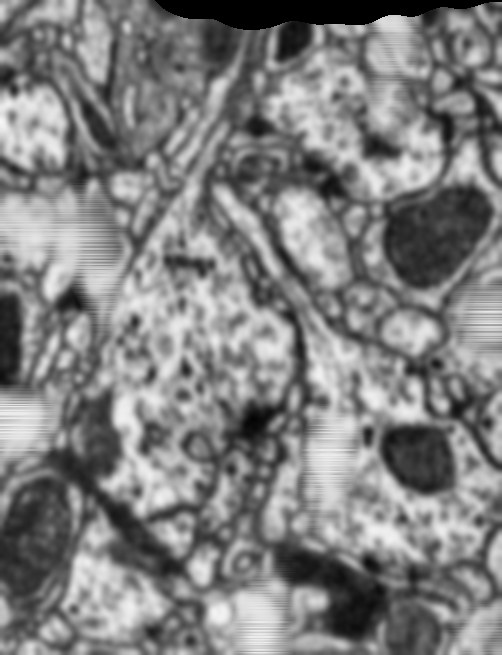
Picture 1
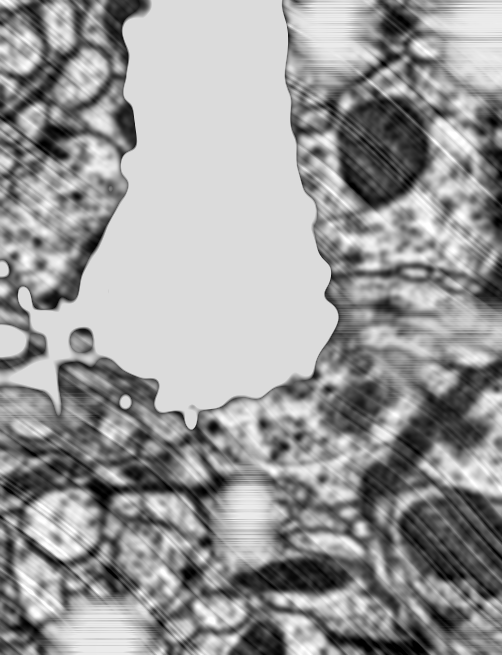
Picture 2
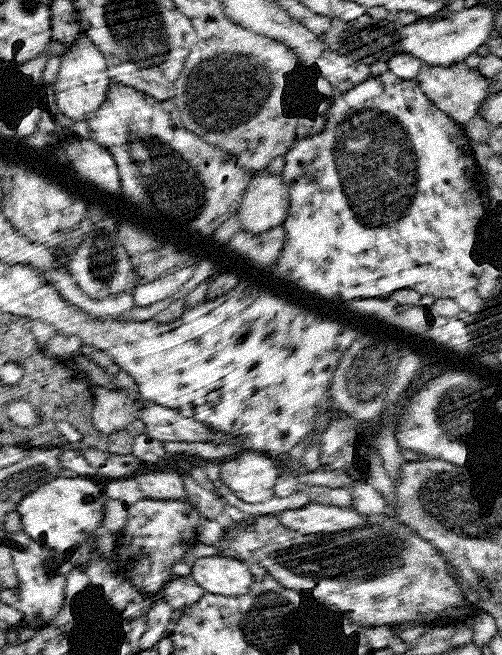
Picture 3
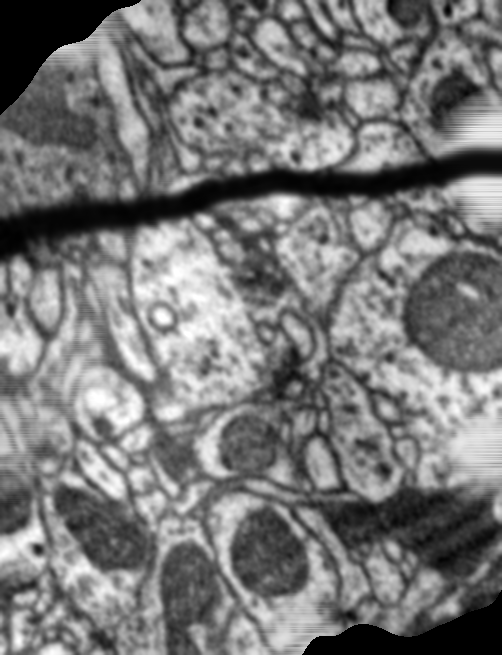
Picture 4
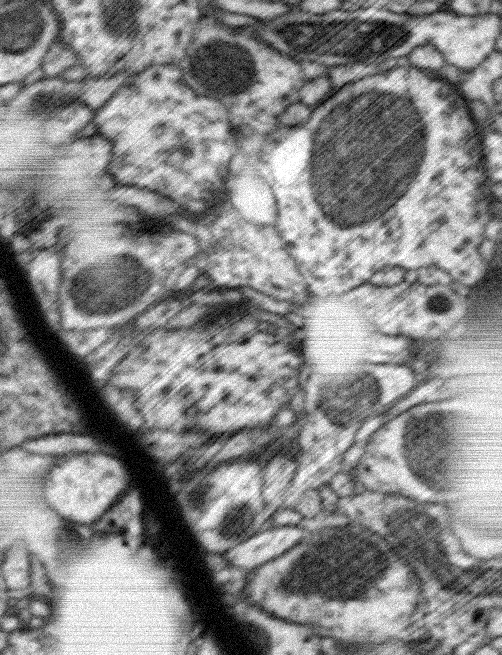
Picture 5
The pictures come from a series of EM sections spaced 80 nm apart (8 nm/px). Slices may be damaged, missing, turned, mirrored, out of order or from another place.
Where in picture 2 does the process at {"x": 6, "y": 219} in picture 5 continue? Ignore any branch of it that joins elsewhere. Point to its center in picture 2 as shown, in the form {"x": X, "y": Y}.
{"x": 60, "y": 206}

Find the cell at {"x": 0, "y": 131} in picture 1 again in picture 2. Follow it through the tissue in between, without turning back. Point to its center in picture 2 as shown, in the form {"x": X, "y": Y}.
{"x": 64, "y": 524}

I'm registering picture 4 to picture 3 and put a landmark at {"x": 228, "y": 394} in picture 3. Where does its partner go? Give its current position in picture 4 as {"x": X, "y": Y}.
{"x": 171, "y": 332}

